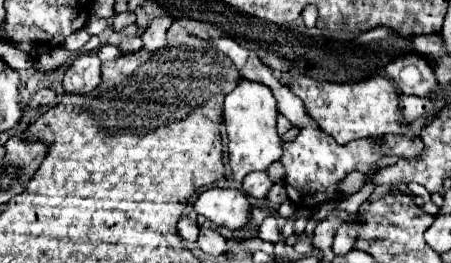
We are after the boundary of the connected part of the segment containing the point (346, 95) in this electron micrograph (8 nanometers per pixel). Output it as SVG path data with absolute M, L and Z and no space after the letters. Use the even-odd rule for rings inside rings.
M296 76L288 84L290 92L296 94L310 118L318 122L318 126L330 134L336 142L346 144L356 138L382 138L384 134L402 134L400 130L400 112L398 112L398 92L388 78L382 76L368 76L360 82L336 84L336 82L322 82L308 76Z

